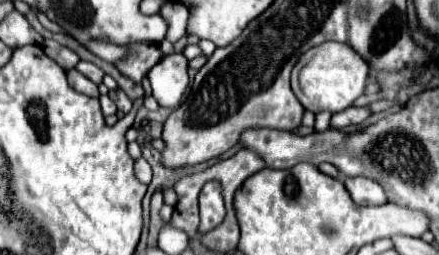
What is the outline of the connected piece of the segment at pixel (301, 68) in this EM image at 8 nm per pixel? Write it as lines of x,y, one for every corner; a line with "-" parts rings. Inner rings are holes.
325,42
321,46
315,46
315,50
303,54
299,64
295,64
295,70
291,74
291,88
305,110
313,114
325,110
337,114
351,108
353,102
365,94
367,76
369,66
355,54
355,50
351,50
349,46
339,46
339,42

